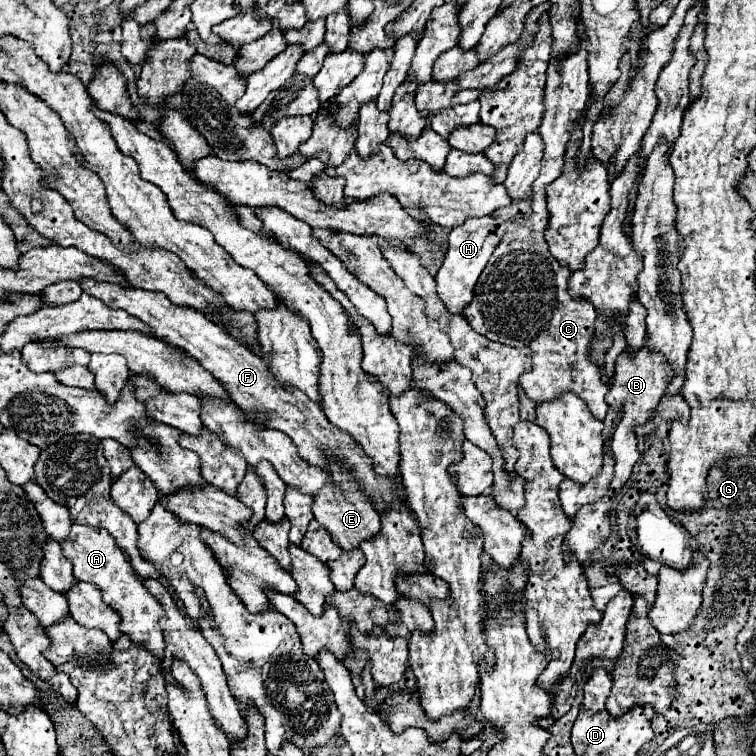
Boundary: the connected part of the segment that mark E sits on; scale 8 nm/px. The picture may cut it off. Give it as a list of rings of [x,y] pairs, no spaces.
[[[330,456],[328,466],[330,466],[328,472],[332,474],[332,484],[324,486],[322,490],[318,490],[318,496],[314,496],[314,506],[312,506],[314,516],[330,532],[330,536],[342,550],[358,548],[362,540],[368,540],[370,536],[378,534],[380,516],[370,504],[370,500],[364,496],[364,492],[358,488],[356,480],[336,464],[334,456]]]

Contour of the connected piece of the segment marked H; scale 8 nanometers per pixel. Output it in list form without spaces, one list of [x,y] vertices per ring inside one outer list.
[[[502,208],[484,218],[470,218],[470,220],[466,220],[466,224],[462,224],[450,232],[448,252],[446,252],[444,264],[440,266],[440,270],[436,274],[436,284],[438,284],[438,296],[452,312],[462,312],[462,308],[466,304],[470,304],[470,300],[474,296],[476,280],[482,274],[484,266],[488,264],[492,252],[504,238],[504,234],[506,234],[506,228],[502,228]]]

